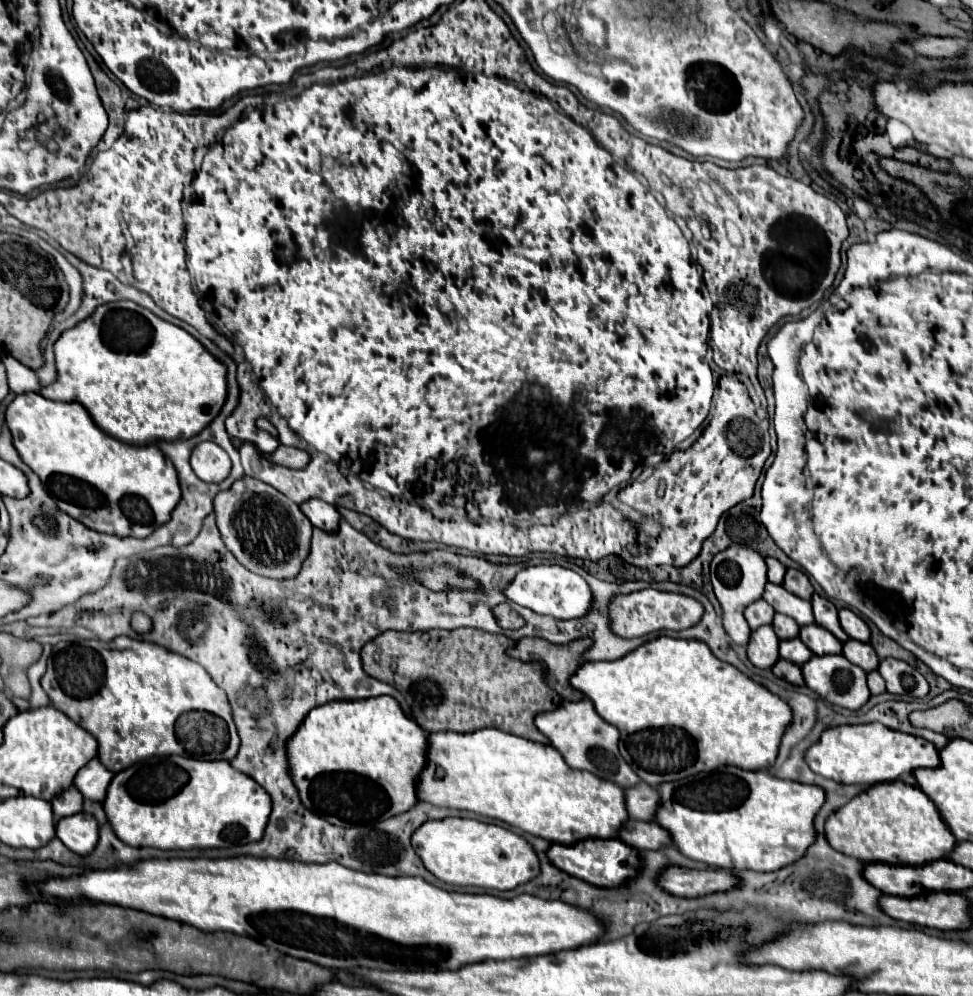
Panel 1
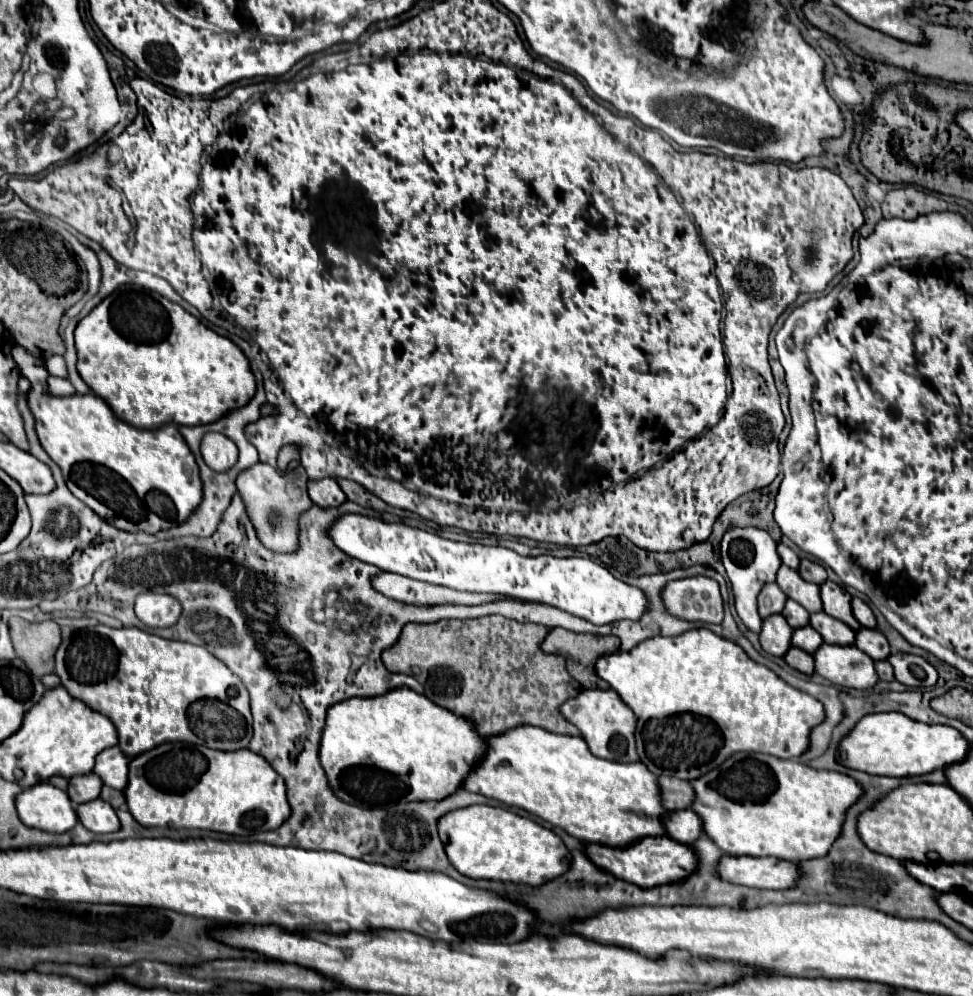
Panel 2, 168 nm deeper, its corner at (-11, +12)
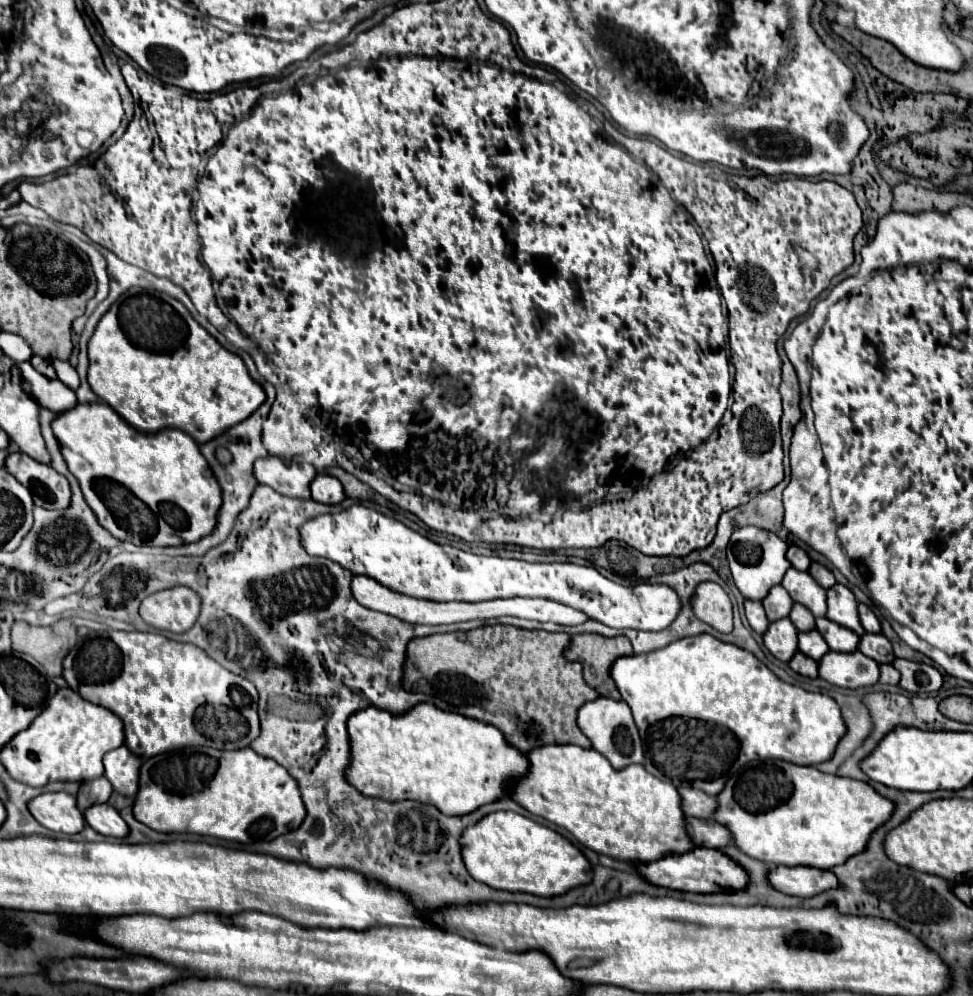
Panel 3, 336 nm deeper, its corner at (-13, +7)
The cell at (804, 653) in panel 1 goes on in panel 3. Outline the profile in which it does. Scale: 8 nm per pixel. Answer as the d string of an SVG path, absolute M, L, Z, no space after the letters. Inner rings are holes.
M809 630L798 634L798 650L813 660L821 660L821 656L829 650L829 646L817 630Z

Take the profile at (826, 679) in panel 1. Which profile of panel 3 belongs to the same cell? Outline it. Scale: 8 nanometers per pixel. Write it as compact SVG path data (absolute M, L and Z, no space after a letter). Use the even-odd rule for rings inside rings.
M829 650L819 660L819 676L839 688L857 690L857 688L877 684L879 668L875 660L867 658L859 650L851 654Z

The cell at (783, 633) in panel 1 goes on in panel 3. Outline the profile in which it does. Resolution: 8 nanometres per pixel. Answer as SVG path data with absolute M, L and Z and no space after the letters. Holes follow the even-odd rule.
M793 604L793 610L791 610L789 618L791 618L791 622L795 624L795 628L797 628L799 632L807 632L807 630L815 628L815 618L813 618L813 614L811 614L805 606L801 606L801 604Z

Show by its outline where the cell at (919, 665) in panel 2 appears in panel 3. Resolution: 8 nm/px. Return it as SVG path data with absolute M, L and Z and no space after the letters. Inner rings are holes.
M895 660L893 666L901 672L901 682L899 686L907 692L913 694L925 694L925 692L935 692L941 688L943 678L937 668L929 664L919 664L913 660Z

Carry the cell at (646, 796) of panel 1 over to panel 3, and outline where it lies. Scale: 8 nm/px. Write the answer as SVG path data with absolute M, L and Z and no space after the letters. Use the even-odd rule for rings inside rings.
M679 788L681 794L681 806L685 816L695 816L695 818L711 818L711 814L717 808L717 800L701 790L691 790L691 788Z

